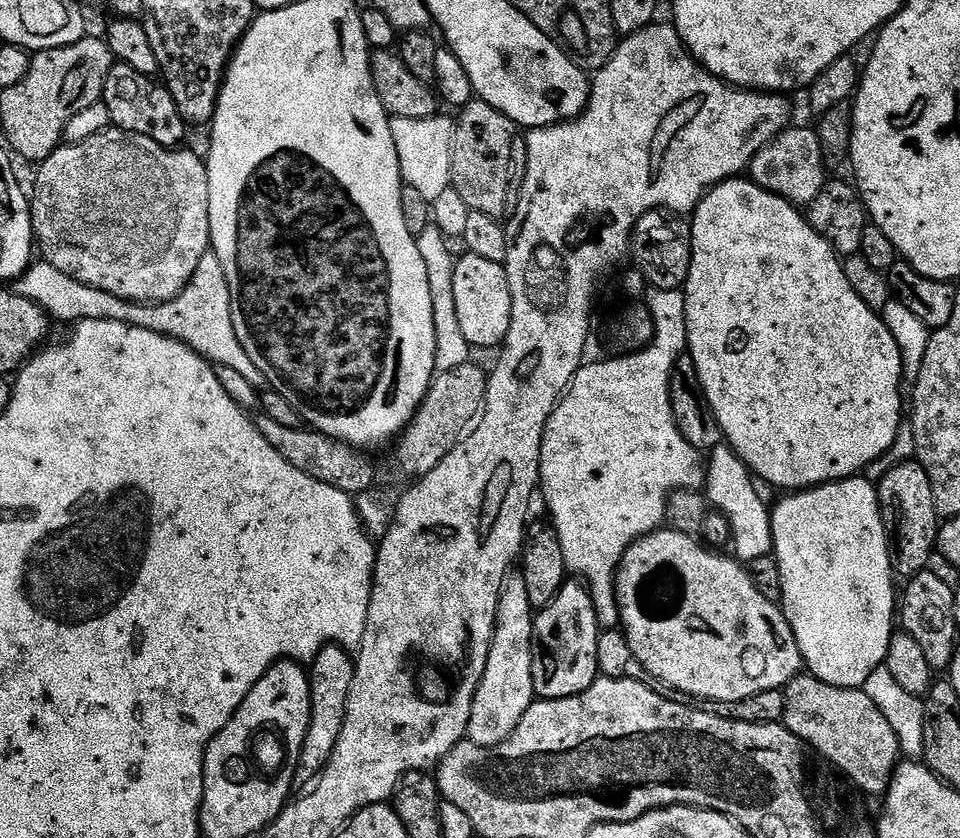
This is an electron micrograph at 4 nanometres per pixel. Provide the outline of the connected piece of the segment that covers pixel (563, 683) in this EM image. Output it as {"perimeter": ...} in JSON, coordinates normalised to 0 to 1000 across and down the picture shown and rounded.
{"perimeter":[[[590,695],[581,710],[557,732],[554,794],[556,823],[561,834],[605,831],[623,810],[621,782],[626,753],[617,709],[604,695]]]}

